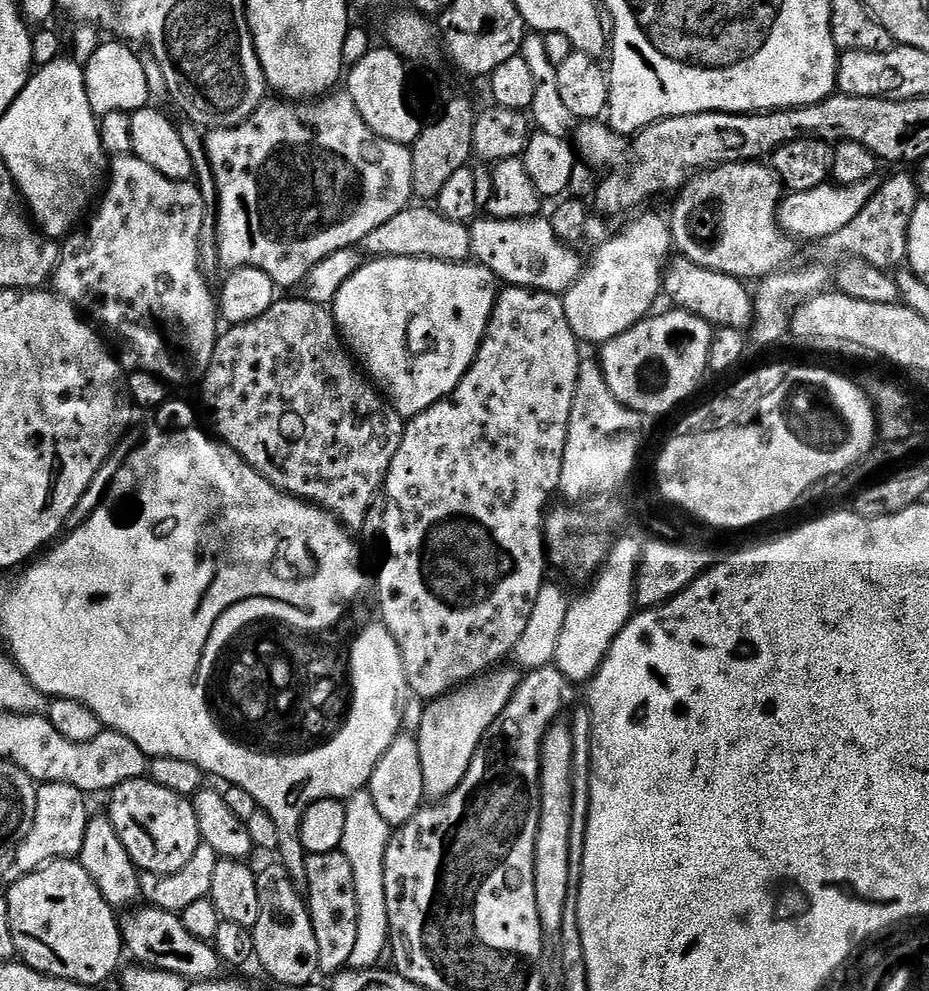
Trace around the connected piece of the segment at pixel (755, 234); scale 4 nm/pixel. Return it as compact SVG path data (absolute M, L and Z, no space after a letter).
M767 163L719 164L716 168L697 172L675 193L674 199L672 216L669 215L667 221L675 251L698 266L736 276L745 282L757 282L783 269L796 252L797 245L778 223L782 185L780 177Z

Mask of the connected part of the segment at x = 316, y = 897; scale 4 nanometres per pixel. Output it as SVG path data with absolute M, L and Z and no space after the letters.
M344 853L314 854L306 859L306 899L308 913L314 922L314 938L318 938L318 966L320 972L335 974L350 965L350 953L358 939L358 902L354 894L354 870L346 862Z

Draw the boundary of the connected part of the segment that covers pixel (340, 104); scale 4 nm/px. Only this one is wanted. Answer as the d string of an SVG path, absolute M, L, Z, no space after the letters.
M336 90L325 94L311 102L289 102L284 98L268 98L259 104L254 114L246 122L236 128L214 128L204 136L204 149L208 155L208 165L212 168L212 176L216 180L216 199L214 201L214 215L216 218L216 249L220 255L220 268L231 270L234 268L257 268L266 274L281 289L299 285L299 282L322 258L334 254L343 248L359 245L382 222L390 222L394 214L409 207L412 195L412 150L411 147L395 144L370 130L358 114L358 106L354 106L354 98L348 96L347 91Z

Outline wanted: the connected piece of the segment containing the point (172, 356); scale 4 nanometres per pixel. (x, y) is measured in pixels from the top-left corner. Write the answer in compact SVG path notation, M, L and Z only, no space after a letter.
M134 154L111 157L107 184L100 209L93 211L86 223L69 232L60 244L60 260L52 274L51 287L71 304L92 304L91 319L106 336L108 331L109 341L112 339L120 347L118 360L125 369L153 372L172 386L195 381L210 367L218 339L218 304L204 281L206 273L200 269L200 231L206 215L204 195L192 180L166 178Z

